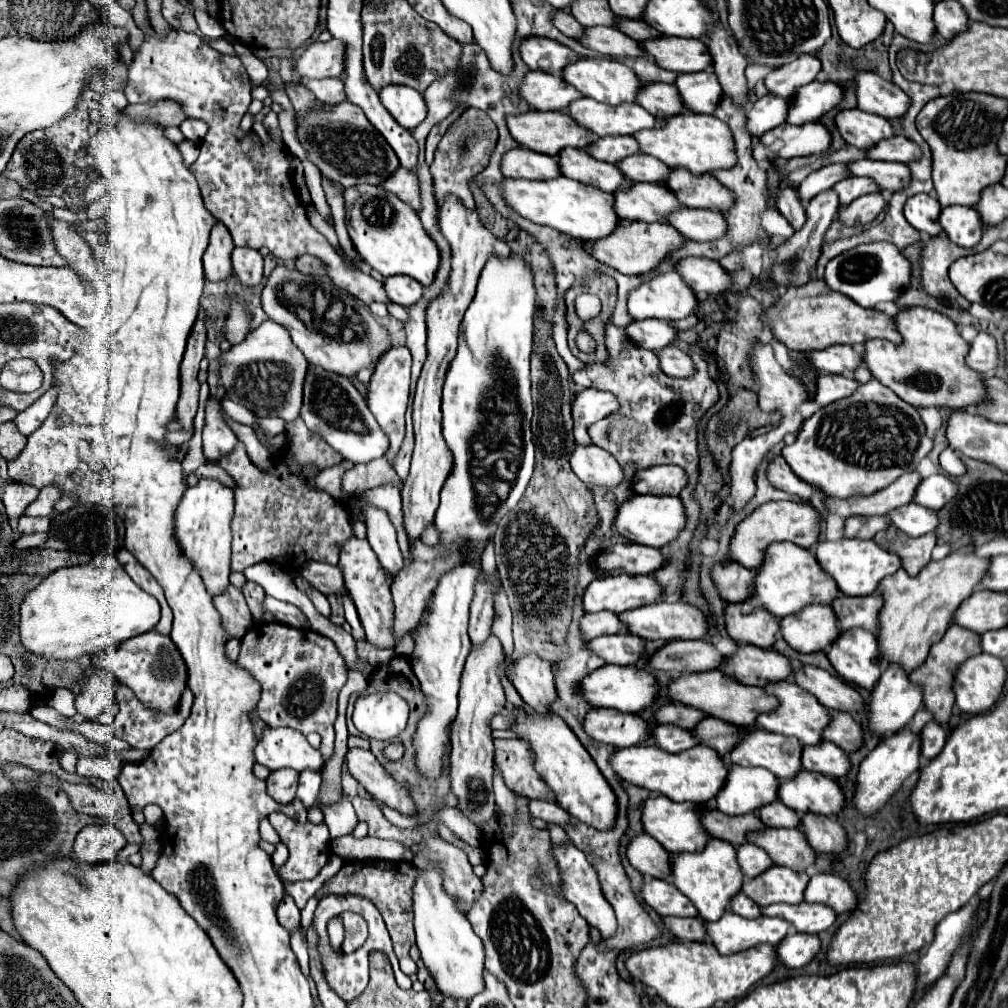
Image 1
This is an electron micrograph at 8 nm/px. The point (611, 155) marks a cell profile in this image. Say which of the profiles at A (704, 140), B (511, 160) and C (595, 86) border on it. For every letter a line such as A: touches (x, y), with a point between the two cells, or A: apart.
A: touches (637, 144)
B: apart
C: apart

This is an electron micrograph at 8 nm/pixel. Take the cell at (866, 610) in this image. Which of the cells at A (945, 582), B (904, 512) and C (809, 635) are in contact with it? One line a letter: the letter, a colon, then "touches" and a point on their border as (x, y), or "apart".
A: touches (879, 610)
B: apart
C: touches (835, 617)

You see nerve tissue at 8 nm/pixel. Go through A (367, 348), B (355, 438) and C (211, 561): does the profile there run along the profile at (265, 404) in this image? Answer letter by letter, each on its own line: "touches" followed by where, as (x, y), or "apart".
A: touches (291, 339)
B: touches (302, 389)
C: apart

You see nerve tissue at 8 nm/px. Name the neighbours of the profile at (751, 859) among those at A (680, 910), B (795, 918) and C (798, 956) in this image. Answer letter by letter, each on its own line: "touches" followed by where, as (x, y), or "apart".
A: apart
B: apart
C: apart

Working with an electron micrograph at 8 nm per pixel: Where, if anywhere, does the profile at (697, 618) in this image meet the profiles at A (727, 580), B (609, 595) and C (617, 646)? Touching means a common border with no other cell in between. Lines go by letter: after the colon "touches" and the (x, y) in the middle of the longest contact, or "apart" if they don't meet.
A: apart
B: touches (637, 606)
C: touches (634, 635)

